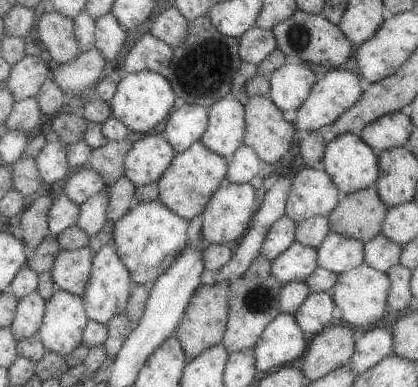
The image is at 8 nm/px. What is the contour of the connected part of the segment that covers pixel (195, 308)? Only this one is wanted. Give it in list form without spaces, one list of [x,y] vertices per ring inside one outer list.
[[[202,283],[190,295],[186,310],[172,333],[178,341],[187,359],[198,356],[206,349],[221,342],[228,316],[228,287],[227,283],[208,285]]]

